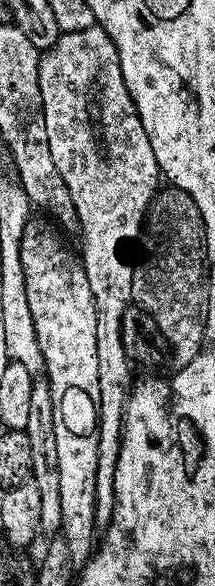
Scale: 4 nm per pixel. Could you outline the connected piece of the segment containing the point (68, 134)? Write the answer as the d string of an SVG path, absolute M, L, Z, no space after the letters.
M89 25L90 27L82 27L79 31L70 31L59 34L58 40L51 45L48 50L41 52L38 56L38 76L40 77L40 93L42 94L42 112L44 113L44 125L48 129L48 149L52 149L52 161L56 161L56 169L60 169L60 177L64 177L64 185L68 185L68 189L72 193L72 205L76 209L76 217L78 218L77 230L82 230L82 251L80 247L80 258L82 260L82 268L86 271L88 277L88 289L92 289L92 301L96 305L96 365L100 372L100 401L98 402L98 468L96 469L96 513L94 514L95 528L105 529L110 526L112 517L114 516L114 506L116 505L116 497L114 496L114 482L116 481L116 461L120 457L120 445L122 444L122 417L126 414L126 401L132 390L132 378L130 379L130 370L132 364L124 353L124 344L121 340L121 318L124 317L124 311L127 306L132 303L132 277L134 276L134 263L130 259L130 246L134 243L134 238L138 235L138 230L144 227L144 220L147 218L148 212L153 204L154 196L159 190L160 172L158 170L158 162L156 161L156 153L152 153L152 141L148 141L148 133L144 133L144 125L138 116L136 105L132 101L132 97L128 93L128 85L124 85L124 73L120 73L120 53L116 53L116 45L112 45L112 37L108 37L108 33L104 33L104 29L97 25Z

